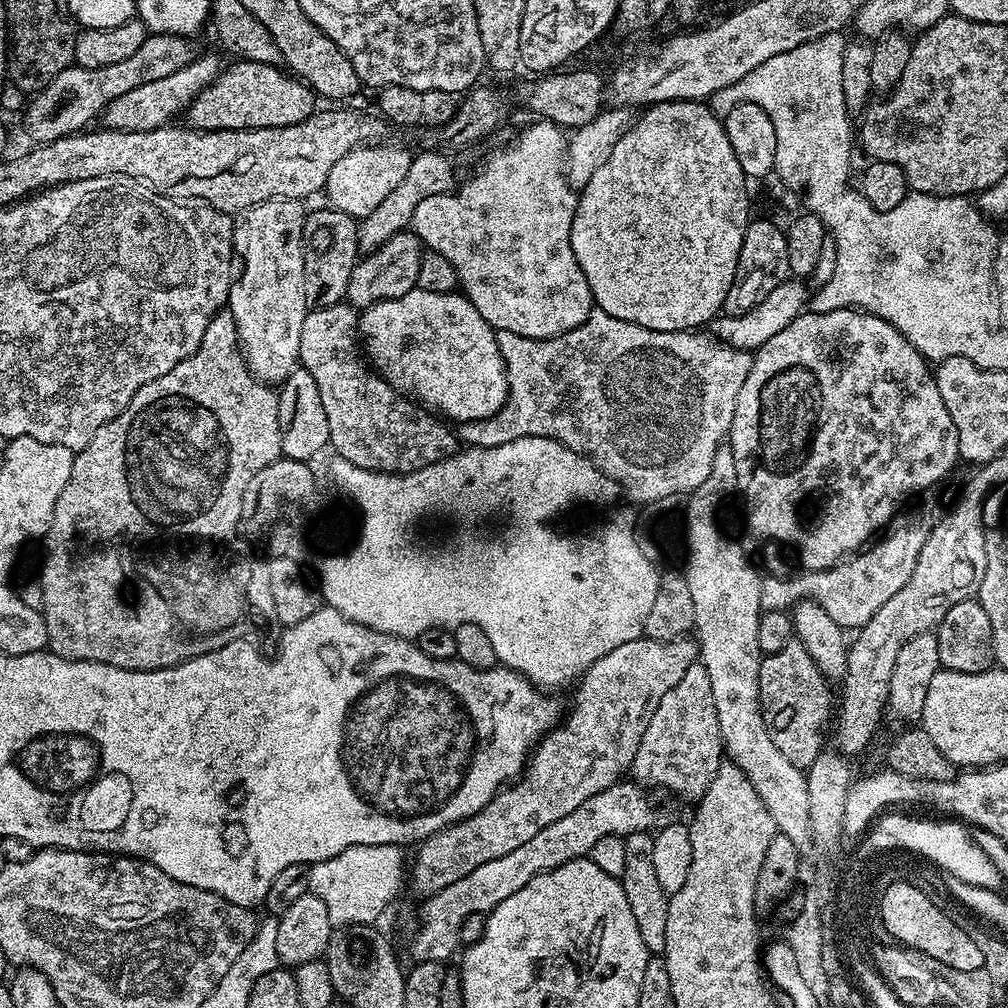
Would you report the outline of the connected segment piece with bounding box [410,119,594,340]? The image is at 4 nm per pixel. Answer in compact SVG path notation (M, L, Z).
M541 119L536 123L540 124L530 125L521 134L520 140L506 145L501 152L494 153L489 158L488 165L477 176L470 177L465 184L463 181L455 191L434 194L430 198L422 198L422 202L418 202L418 210L414 210L414 218L410 228L411 231L419 236L421 245L425 249L437 251L438 254L442 254L442 257L446 258L446 261L454 266L463 295L467 296L468 301L474 306L474 310L478 310L478 314L482 318L486 318L486 322L491 328L495 328L497 332L510 330L535 340L549 340L555 336L566 334L578 326L582 326L589 314L592 313L594 301L592 291L590 290L590 282L586 282L586 274L582 274L582 266L578 266L578 258L574 258L574 250L570 246L570 230L574 222L574 214L576 213L578 192L577 189L572 187L571 182L568 181L566 171L568 141L566 139L566 132L559 124L554 124L550 120Z

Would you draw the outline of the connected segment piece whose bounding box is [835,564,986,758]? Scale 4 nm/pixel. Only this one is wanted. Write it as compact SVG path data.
M952 564L952 568L936 568L936 572L914 572L910 582L870 618L870 622L863 624L855 633L856 641L853 639L848 645L848 670L842 677L844 683L844 701L838 704L838 724L840 729L836 732L835 747L849 758L855 758L868 743L876 736L880 728L880 719L885 719L888 707L888 691L890 690L890 674L894 674L894 662L898 662L898 650L910 638L914 638L923 632L931 632L946 618L946 610L963 600L973 599L980 591L980 572L986 572L984 568L976 568L976 572L968 572L968 564Z

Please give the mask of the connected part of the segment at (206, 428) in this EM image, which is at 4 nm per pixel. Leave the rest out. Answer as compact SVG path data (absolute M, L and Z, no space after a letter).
M221 310L216 313L210 326L206 326L206 334L202 334L202 342L198 350L190 354L190 358L178 362L170 374L162 374L162 378L146 382L146 386L142 386L138 394L130 398L126 410L106 422L102 430L90 438L87 446L73 455L70 482L66 482L66 486L62 486L62 494L58 494L54 518L43 541L44 565L40 568L39 607L46 622L47 651L67 660L102 662L135 672L158 670L218 650L231 640L247 637L248 627L259 620L276 620L274 594L270 594L270 578L265 561L239 552L232 548L228 540L235 538L236 531L241 531L242 498L250 478L254 478L262 466L270 466L270 462L281 459L278 410L277 389L251 373L241 352L235 320L228 310Z

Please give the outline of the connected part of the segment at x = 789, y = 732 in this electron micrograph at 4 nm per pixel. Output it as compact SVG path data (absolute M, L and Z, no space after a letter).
M795 638L782 646L782 650L761 659L760 707L764 709L764 723L768 725L770 738L774 738L774 746L794 766L805 770L825 747L824 731L834 720L834 700L832 704L832 688L828 684L831 684L829 677Z

